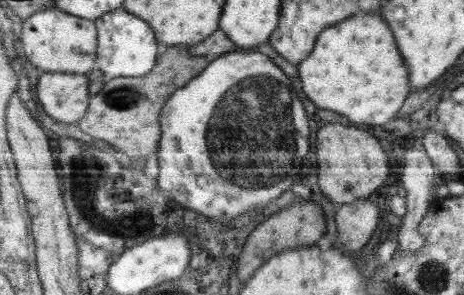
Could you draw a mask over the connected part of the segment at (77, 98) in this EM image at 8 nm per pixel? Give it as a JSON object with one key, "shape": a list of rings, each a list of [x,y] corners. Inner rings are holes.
{"shape":[[[44,72],[38,95],[49,116],[66,123],[79,123],[91,109],[91,79],[86,74]]]}

